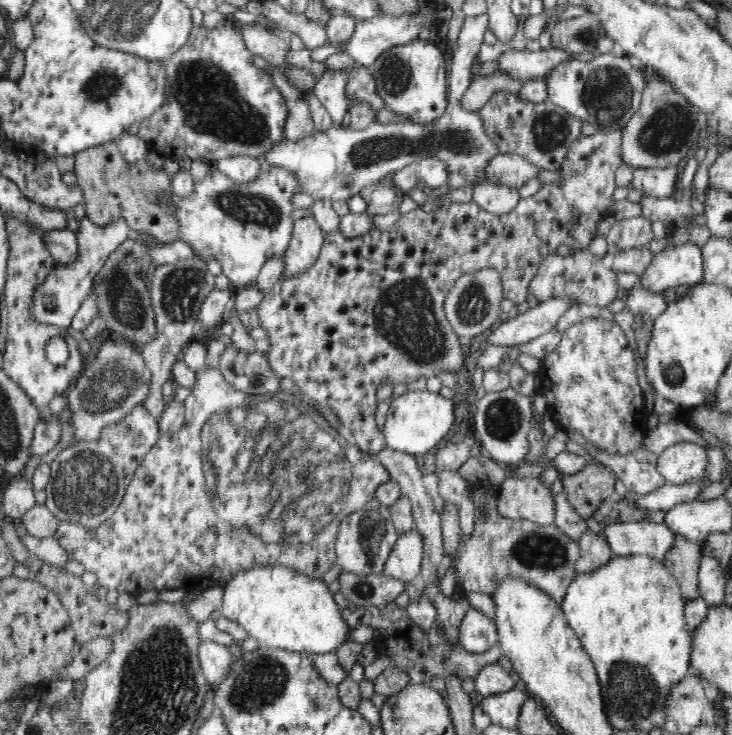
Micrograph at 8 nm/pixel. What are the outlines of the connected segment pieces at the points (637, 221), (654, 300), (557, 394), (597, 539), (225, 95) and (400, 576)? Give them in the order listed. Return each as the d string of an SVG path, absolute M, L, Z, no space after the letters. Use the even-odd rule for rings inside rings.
M642 216L624 220L624 222L616 221L605 236L607 252L616 255L626 249L646 246L652 242L653 238L652 222Z
M636 286L625 292L624 302L626 308L630 309L635 316L640 314L648 321L654 321L669 306L662 293Z
M591 317L572 324L570 328L562 333L561 342L558 344L558 347L549 356L546 356L546 359L543 359L541 371L542 380L544 382L541 393L547 400L547 414L556 422L558 428L564 430L572 429L578 432L590 444L604 447L605 452L609 454L626 455L643 446L643 441L648 431L646 424L644 424L646 419L646 406L644 405L646 404L646 399L638 383L638 374L636 373L637 364L634 352L632 348L630 348L628 340L626 340L626 334L622 332L622 328L620 328L615 321L608 322L608 320L604 320L604 318L598 319Z
M594 517L586 519L588 531L578 538L580 556L576 560L576 574L590 573L602 568L614 556L606 537L599 534L604 526L596 521Z
M231 21L220 23L218 26L208 29L204 26L193 28L189 39L184 46L176 50L169 59L162 62L166 69L166 86L165 86L165 102L158 108L154 114L140 122L139 130L136 133L146 143L148 150L156 150L162 152L166 156L170 156L171 160L179 160L181 162L189 162L193 160L201 160L204 163L220 159L226 159L238 155L260 157L266 154L268 150L272 150L276 144L280 144L285 140L284 124L286 116L288 116L288 106L286 100L282 97L280 90L274 85L270 74L263 69L257 68L252 59L252 52L248 50L244 39L240 33L240 27L236 27Z
M413 528L400 534L384 564L382 574L404 582L412 581L422 568L422 550L422 535L418 530Z

